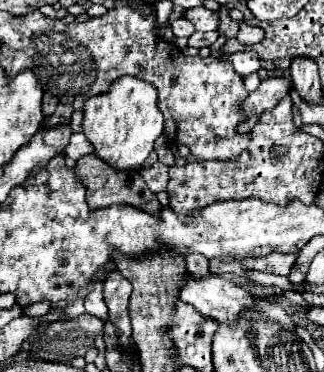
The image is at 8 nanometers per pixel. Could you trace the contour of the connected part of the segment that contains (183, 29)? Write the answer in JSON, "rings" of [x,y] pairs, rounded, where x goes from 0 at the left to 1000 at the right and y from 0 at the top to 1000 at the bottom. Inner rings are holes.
{"rings":[[[568,46],[531,56],[525,73],[531,73],[531,89],[537,89],[543,99],[586,99],[586,94],[599,89],[599,67],[593,67],[580,51],[568,51]]]}

